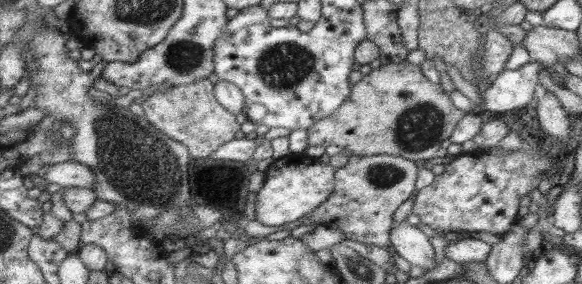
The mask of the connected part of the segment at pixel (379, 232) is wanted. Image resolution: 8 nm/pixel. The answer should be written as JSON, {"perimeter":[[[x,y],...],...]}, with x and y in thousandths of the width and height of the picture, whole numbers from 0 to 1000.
{"perimeter":[[[639,546],[639,549],[608,549],[598,553],[598,570],[591,588],[574,599],[574,662],[567,690],[560,697],[543,736],[536,739],[529,761],[521,761],[515,775],[493,785],[481,796],[452,796],[438,771],[424,778],[416,817],[430,835],[455,838],[471,817],[491,810],[500,813],[512,792],[534,796],[540,785],[550,785],[565,803],[586,813],[595,838],[605,849],[619,852],[629,863],[648,863],[665,873],[670,859],[668,813],[674,803],[675,750],[708,690],[713,665],[715,620],[718,616],[718,581],[694,553],[674,546]]]}

